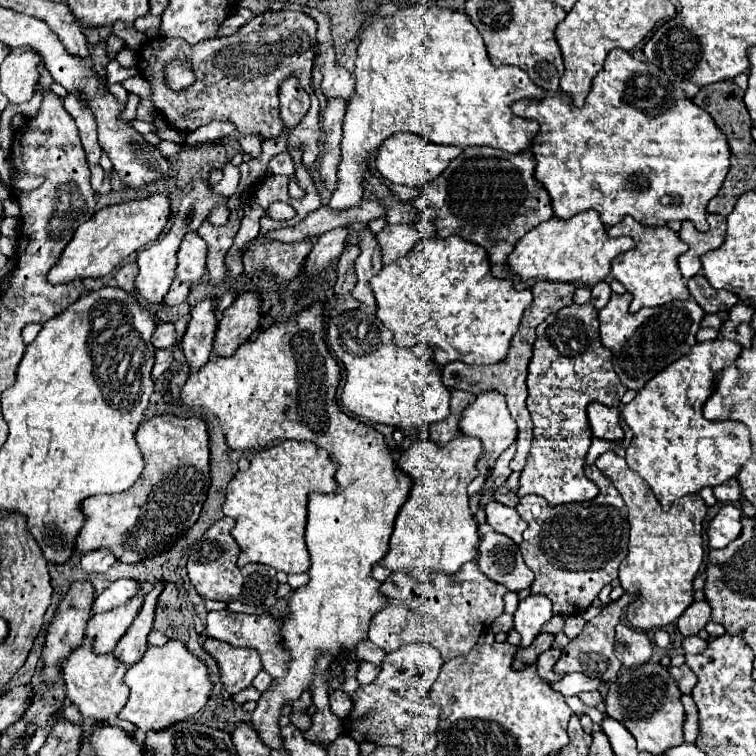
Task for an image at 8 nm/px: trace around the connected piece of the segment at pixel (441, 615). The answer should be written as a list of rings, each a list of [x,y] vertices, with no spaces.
[[[473,560],[457,576],[431,576],[425,584],[417,584],[409,576],[395,572],[379,586],[379,592],[389,602],[375,612],[367,638],[387,654],[405,644],[427,642],[449,662],[467,654],[477,644],[479,634],[503,614],[503,594],[507,588],[481,574]]]

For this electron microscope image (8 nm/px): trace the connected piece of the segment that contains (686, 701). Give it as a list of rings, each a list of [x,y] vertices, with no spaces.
[[[681,696],[683,706],[685,706],[685,742],[695,742],[699,734],[699,716],[697,716],[697,706],[691,696]]]

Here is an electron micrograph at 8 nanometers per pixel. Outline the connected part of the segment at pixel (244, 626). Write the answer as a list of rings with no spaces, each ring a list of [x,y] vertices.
[[[231,610],[221,612],[209,612],[207,614],[207,636],[227,642],[231,646],[243,646],[243,648],[255,648],[261,656],[263,670],[271,678],[281,678],[287,674],[287,662],[289,652],[281,644],[281,620],[275,620],[271,616],[249,616],[249,614],[235,614]]]

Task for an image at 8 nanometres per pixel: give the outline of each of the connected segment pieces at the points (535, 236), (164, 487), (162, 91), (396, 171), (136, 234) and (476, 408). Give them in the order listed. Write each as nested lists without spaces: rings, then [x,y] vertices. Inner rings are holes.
[[[585,210],[569,220],[553,216],[541,226],[535,226],[515,244],[513,252],[507,258],[507,264],[523,280],[545,276],[545,280],[551,282],[583,282],[595,286],[597,282],[603,282],[605,276],[611,272],[611,260],[633,246],[635,242],[629,236],[611,238],[597,212]]]
[[[175,414],[153,416],[139,426],[139,448],[145,456],[145,470],[133,488],[83,502],[87,522],[77,536],[77,554],[109,546],[119,560],[133,564],[165,552],[197,522],[211,484],[205,420]]]
[[[281,10],[281,12],[265,12],[255,16],[251,22],[247,22],[245,26],[241,26],[237,30],[235,36],[231,38],[211,38],[211,40],[203,40],[195,46],[185,44],[185,40],[181,38],[153,38],[147,40],[141,50],[139,50],[139,72],[143,78],[147,78],[151,82],[151,102],[155,106],[155,110],[177,130],[181,132],[193,132],[199,126],[205,126],[213,120],[219,122],[233,122],[237,132],[247,136],[247,134],[259,134],[263,140],[267,138],[277,138],[281,132],[285,132],[285,124],[283,120],[279,120],[279,96],[277,96],[277,88],[279,84],[289,76],[295,74],[303,86],[303,90],[311,96],[311,108],[309,112],[303,116],[303,120],[291,128],[287,132],[287,148],[293,150],[301,150],[301,162],[303,166],[311,166],[317,156],[319,156],[319,100],[311,88],[311,70],[313,70],[313,58],[315,58],[315,46],[317,46],[317,24],[315,20],[299,10]],[[169,60],[189,60],[193,64],[193,70],[197,74],[197,80],[193,86],[189,86],[183,92],[173,92],[167,88],[165,84],[165,74],[163,74],[163,66]]]
[[[409,132],[393,134],[385,140],[385,144],[379,146],[377,152],[377,170],[391,182],[391,184],[403,184],[403,186],[427,186],[431,180],[435,180],[451,160],[455,160],[463,150],[461,148],[441,148],[433,146],[427,140],[421,140],[421,136],[409,136]]]
[[[151,194],[143,200],[121,202],[101,208],[89,222],[81,224],[61,254],[59,264],[49,272],[49,282],[69,282],[75,278],[101,278],[117,268],[127,256],[155,242],[171,214],[171,202],[165,194]]]
[[[485,392],[485,396],[477,396],[475,402],[463,412],[463,418],[459,422],[459,430],[465,436],[475,436],[481,440],[483,444],[483,454],[477,460],[477,470],[479,476],[469,484],[469,494],[473,496],[485,482],[485,476],[491,472],[495,460],[515,442],[517,436],[517,424],[513,422],[513,418],[509,416],[509,410],[505,408],[505,400],[501,400],[501,396],[497,396],[497,392]]]

